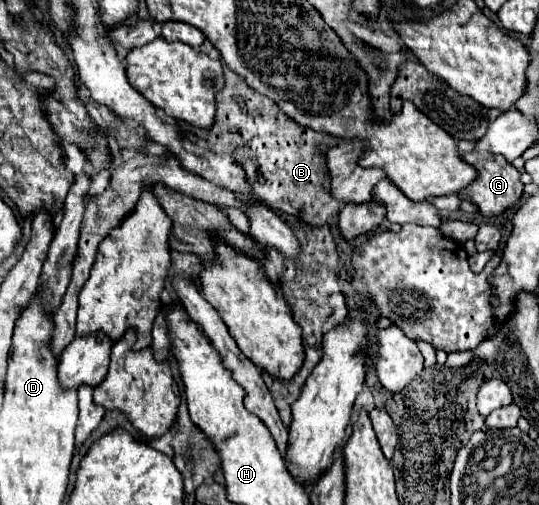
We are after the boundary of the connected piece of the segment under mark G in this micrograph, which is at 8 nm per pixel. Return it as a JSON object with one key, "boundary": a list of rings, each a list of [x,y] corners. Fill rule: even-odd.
{"boundary":[[[477,151],[463,153],[463,159],[465,159],[469,165],[473,165],[479,175],[477,175],[477,179],[475,179],[469,187],[461,189],[459,195],[461,195],[463,199],[467,199],[467,201],[477,203],[477,205],[479,205],[479,211],[481,211],[483,215],[487,215],[487,217],[499,215],[499,213],[503,213],[507,207],[515,205],[515,203],[521,199],[521,195],[523,195],[523,183],[519,181],[519,179],[521,179],[521,173],[519,173],[519,169],[515,169],[507,159],[503,159],[501,155],[481,155],[481,153],[477,153]]]}

